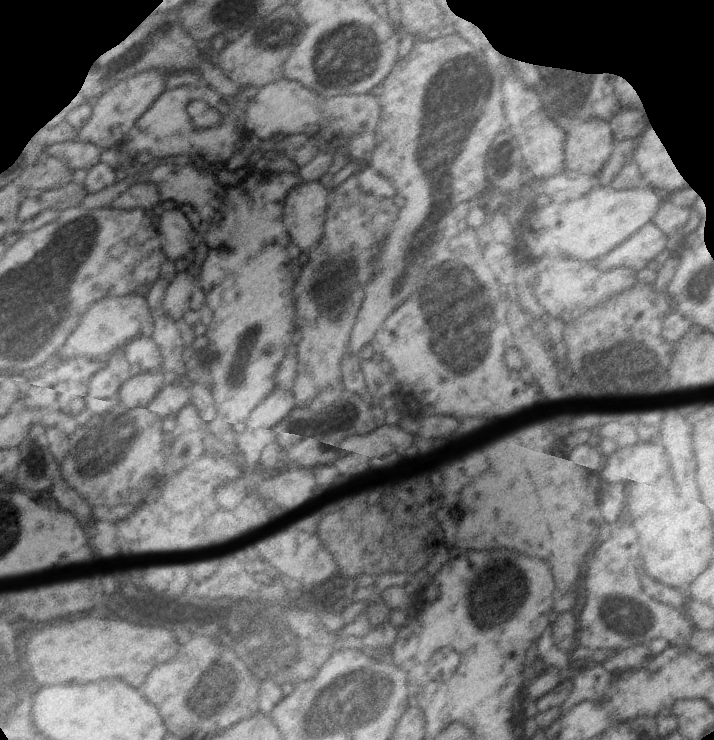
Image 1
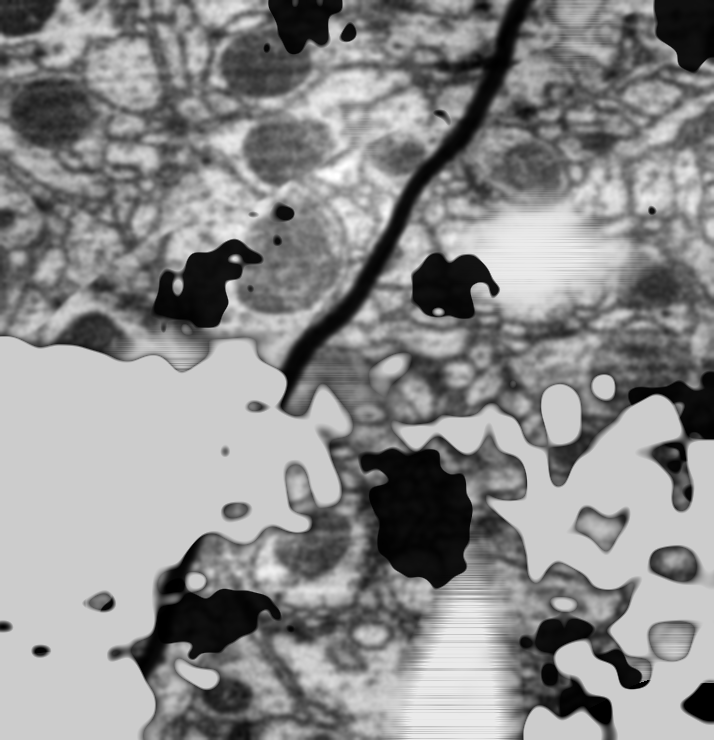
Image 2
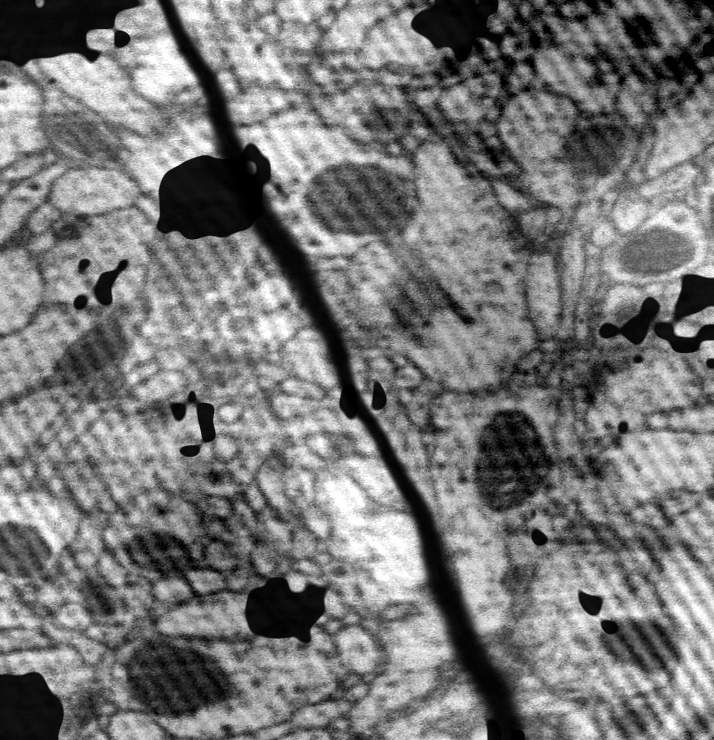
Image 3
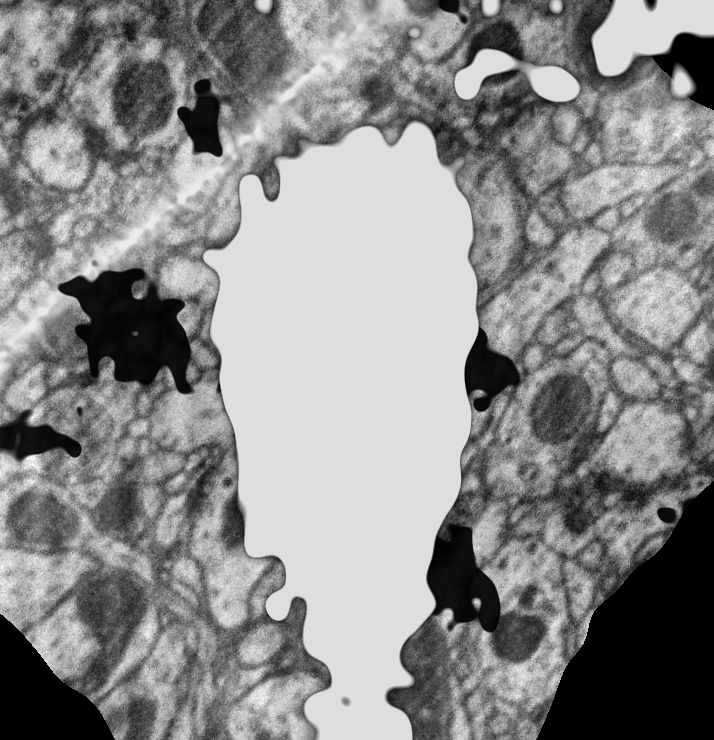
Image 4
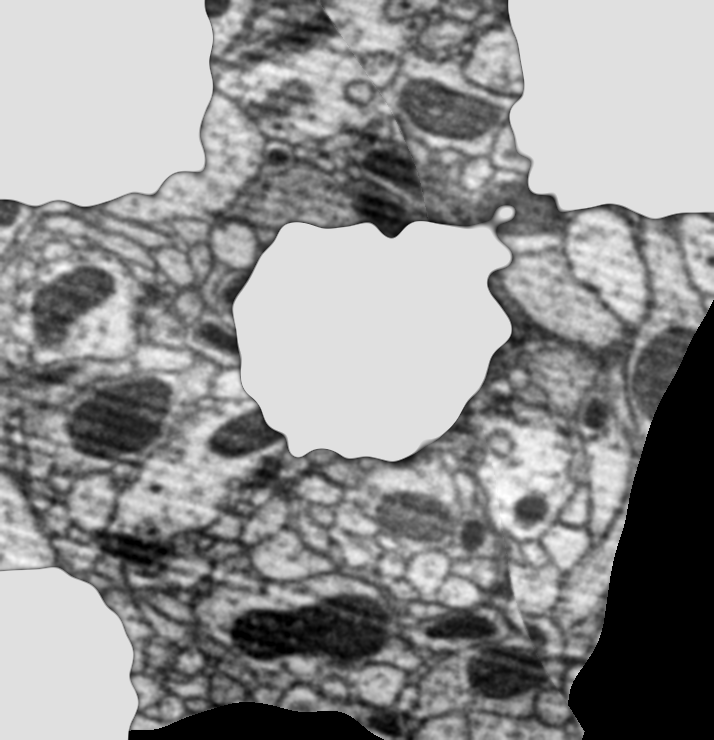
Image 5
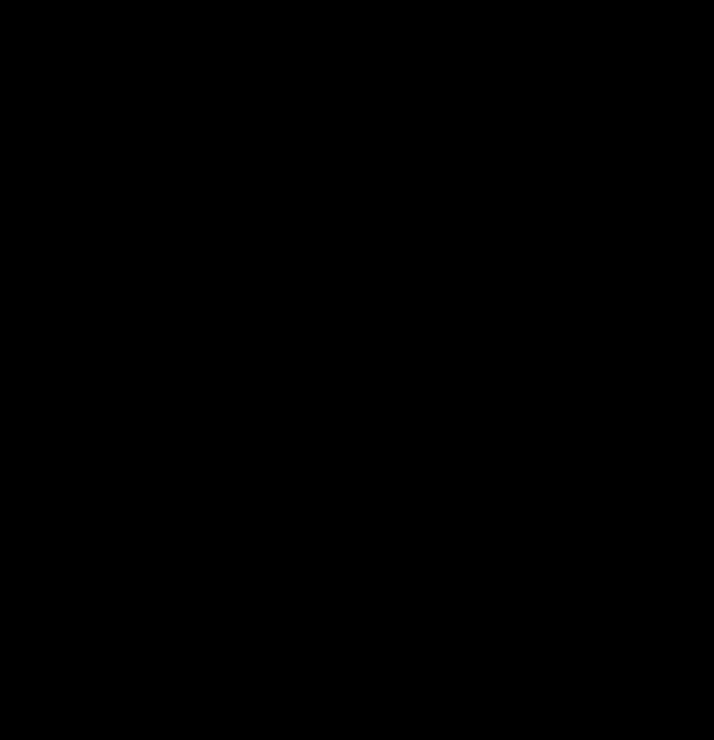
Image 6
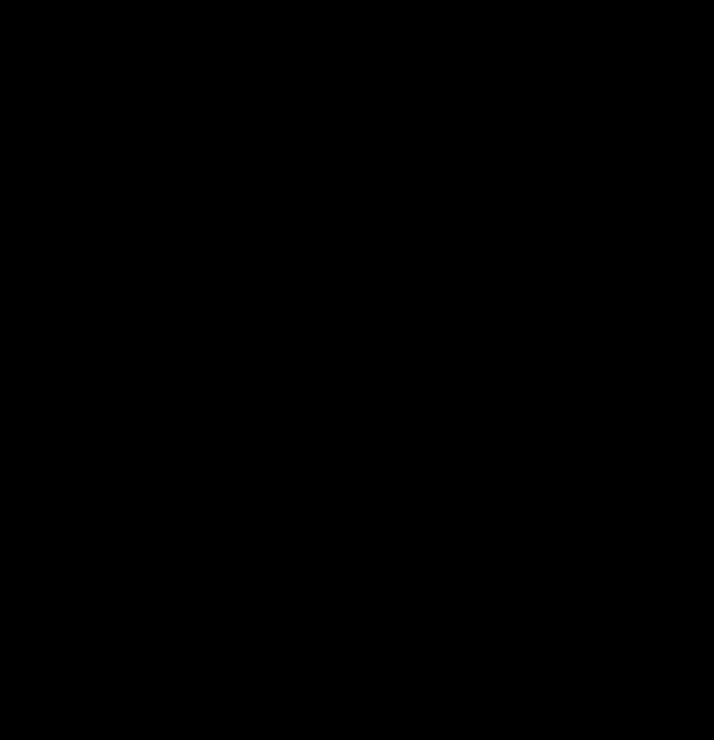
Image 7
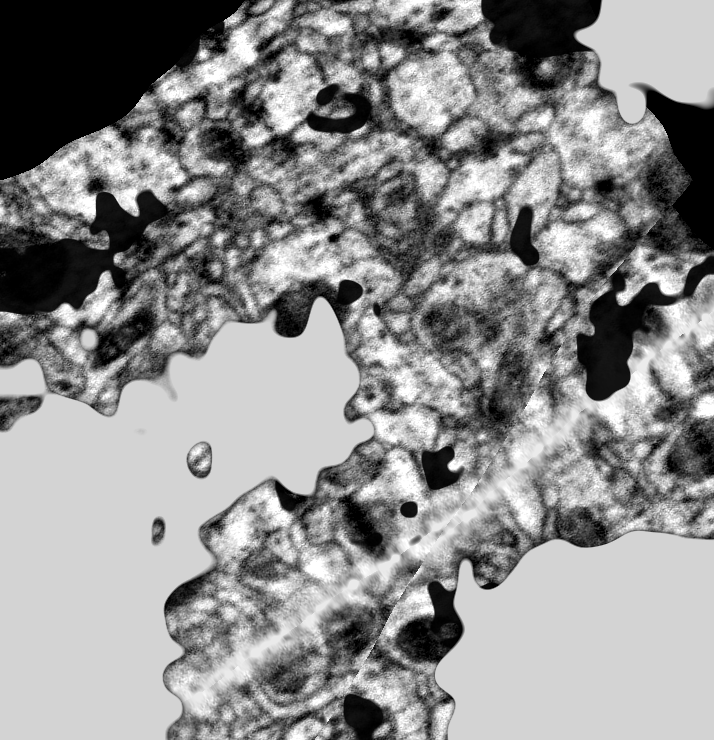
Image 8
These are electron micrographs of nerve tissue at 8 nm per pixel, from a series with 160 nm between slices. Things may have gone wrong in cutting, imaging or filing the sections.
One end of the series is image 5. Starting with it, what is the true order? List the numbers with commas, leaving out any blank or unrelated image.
5, 1, 3, 2, 4, 8

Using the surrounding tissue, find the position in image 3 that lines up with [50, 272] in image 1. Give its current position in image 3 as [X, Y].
[223, 693]

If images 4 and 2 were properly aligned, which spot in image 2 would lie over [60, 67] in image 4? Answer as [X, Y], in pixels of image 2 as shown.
[346, 631]

